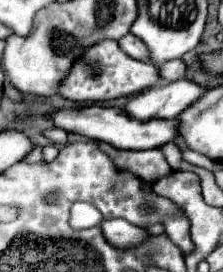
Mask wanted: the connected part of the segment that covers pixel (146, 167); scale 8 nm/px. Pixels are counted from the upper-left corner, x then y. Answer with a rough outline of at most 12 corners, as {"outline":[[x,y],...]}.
{"outline":[[107,142],[99,148],[117,168],[153,184],[171,172],[159,148],[153,154],[117,150]]}

